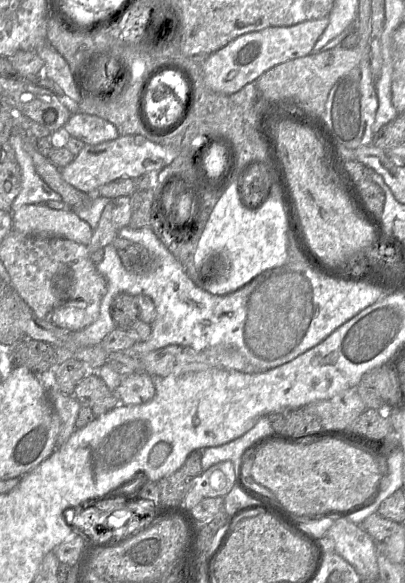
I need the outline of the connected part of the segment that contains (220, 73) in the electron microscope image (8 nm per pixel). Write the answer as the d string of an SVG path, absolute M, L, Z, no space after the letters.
M328 16L291 26L273 26L242 34L210 54L203 64L203 77L209 89L231 95L263 73L286 61L307 56L329 24Z

